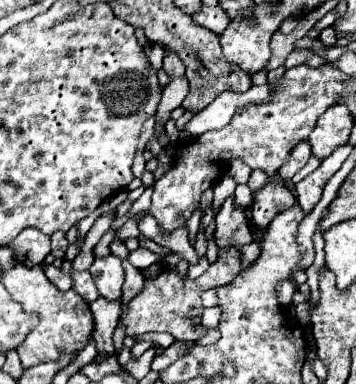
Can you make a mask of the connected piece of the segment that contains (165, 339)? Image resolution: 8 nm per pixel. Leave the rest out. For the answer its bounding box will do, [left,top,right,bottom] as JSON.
[135,333,175,347]

